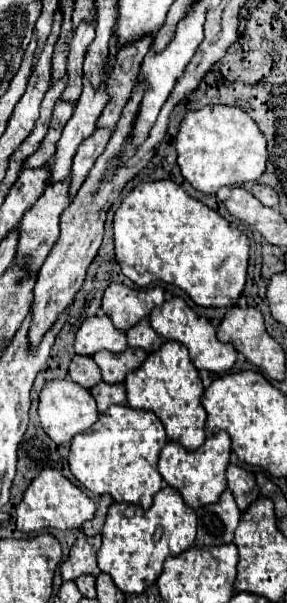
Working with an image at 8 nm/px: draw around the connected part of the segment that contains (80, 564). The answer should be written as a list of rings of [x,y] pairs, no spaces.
[[[83,536],[83,538],[77,538],[71,552],[69,552],[69,558],[61,564],[61,576],[63,580],[75,580],[83,574],[93,574],[97,576],[101,570],[97,568],[97,560],[95,560],[95,554],[101,546],[101,536]]]

